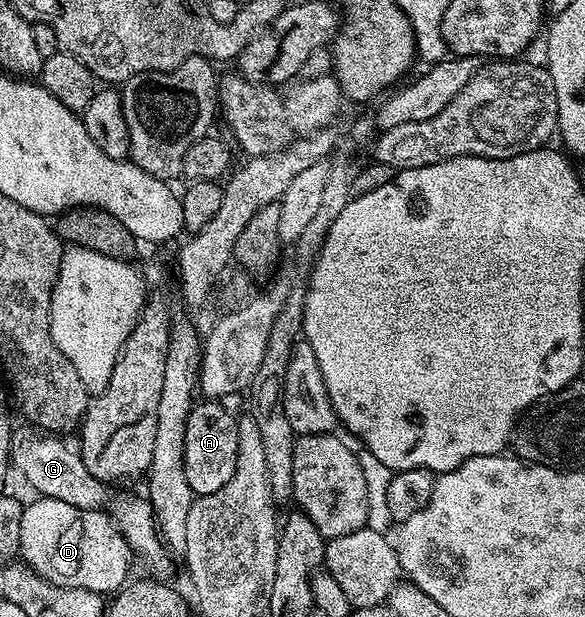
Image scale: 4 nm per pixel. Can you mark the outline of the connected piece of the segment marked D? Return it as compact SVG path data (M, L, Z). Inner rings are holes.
M39 497L32 505L24 504L19 553L22 564L50 585L91 589L104 595L123 588L133 560L131 548L106 512L78 509L48 497Z

